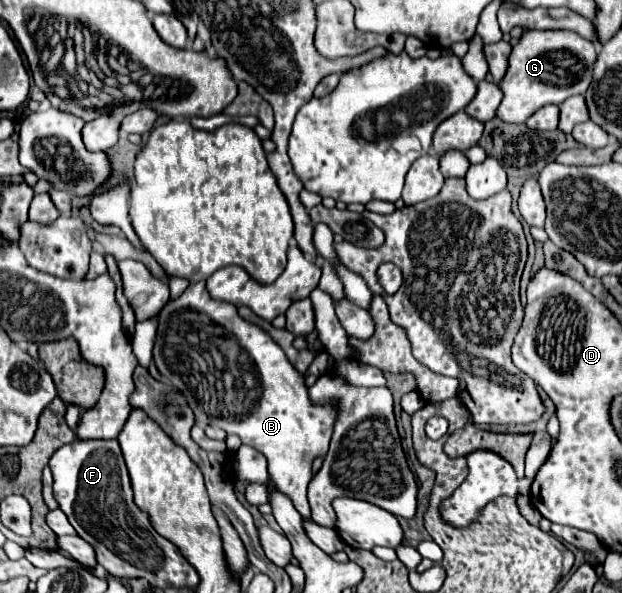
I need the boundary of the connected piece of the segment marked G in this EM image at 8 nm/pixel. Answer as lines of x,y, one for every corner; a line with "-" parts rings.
573,31
523,33
509,55
509,67
501,79
503,101
497,117
505,123
525,123
543,105
563,103
571,95
581,95
591,83
595,55
595,45

